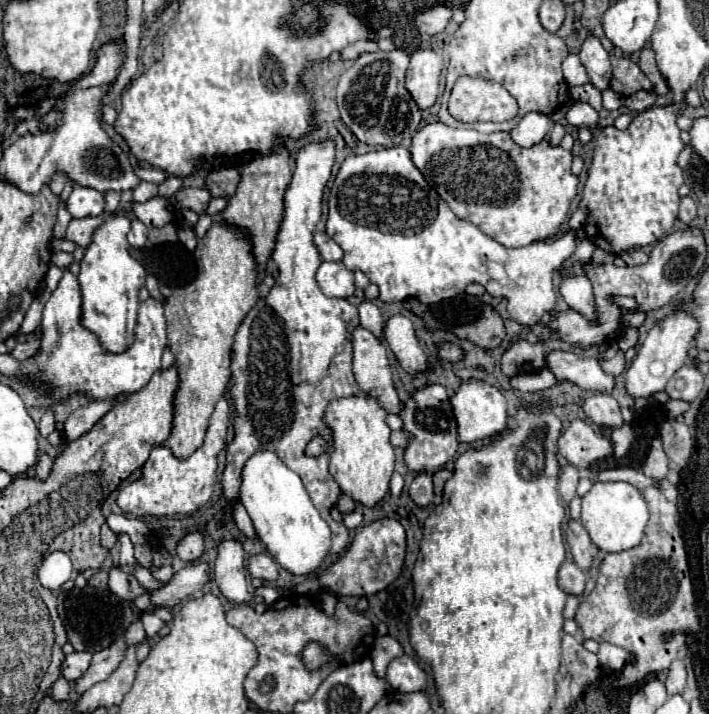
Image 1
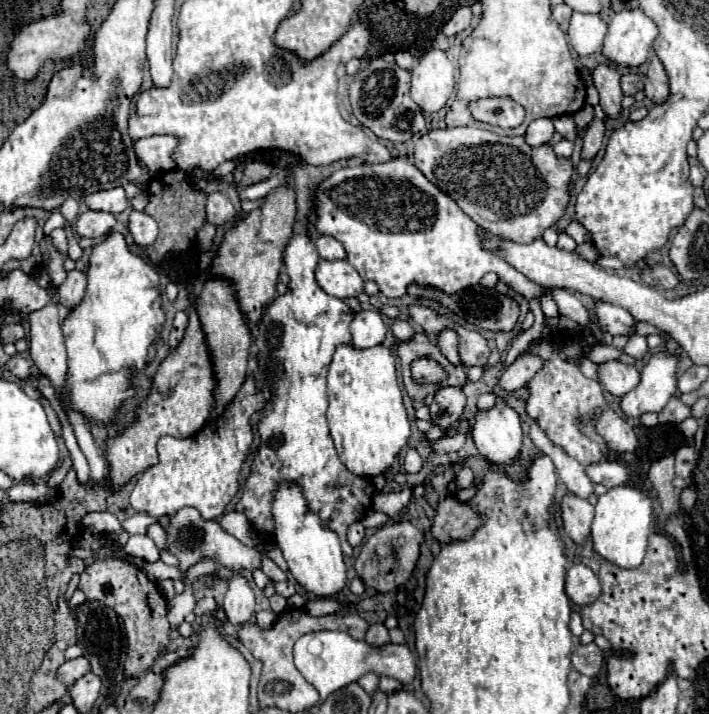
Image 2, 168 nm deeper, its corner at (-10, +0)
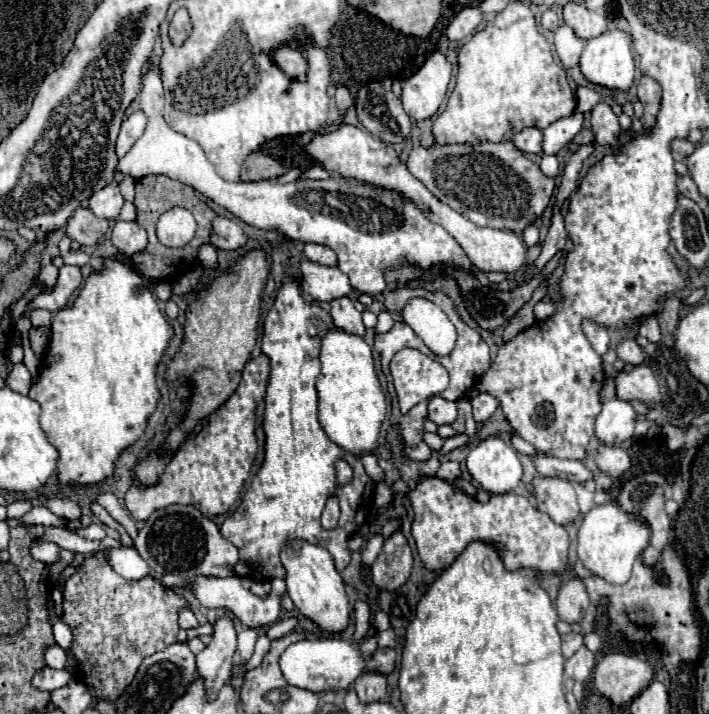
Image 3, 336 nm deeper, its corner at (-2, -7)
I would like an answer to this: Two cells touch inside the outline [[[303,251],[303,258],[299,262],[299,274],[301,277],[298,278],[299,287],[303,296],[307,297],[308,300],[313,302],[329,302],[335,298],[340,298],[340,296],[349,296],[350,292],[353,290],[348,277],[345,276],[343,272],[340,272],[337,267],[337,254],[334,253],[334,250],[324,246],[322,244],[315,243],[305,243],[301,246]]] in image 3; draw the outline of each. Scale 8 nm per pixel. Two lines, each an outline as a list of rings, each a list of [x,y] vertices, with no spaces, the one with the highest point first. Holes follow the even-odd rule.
[[[305,243],[301,246],[303,258],[324,266],[337,266],[337,254],[322,244]]]
[[[302,258],[299,262],[299,274],[301,292],[313,302],[330,303],[340,296],[349,296],[353,290],[348,277],[337,266],[324,266]]]

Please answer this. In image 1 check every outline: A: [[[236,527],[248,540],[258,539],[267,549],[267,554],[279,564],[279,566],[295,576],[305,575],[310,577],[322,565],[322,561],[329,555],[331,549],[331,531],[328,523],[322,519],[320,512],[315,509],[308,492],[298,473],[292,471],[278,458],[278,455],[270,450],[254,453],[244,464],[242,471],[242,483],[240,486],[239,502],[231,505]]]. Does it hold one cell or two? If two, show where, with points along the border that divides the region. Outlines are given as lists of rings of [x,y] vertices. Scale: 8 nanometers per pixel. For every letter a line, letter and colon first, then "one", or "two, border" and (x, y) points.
A: two, border (239, 501), (253, 524), (257, 535)

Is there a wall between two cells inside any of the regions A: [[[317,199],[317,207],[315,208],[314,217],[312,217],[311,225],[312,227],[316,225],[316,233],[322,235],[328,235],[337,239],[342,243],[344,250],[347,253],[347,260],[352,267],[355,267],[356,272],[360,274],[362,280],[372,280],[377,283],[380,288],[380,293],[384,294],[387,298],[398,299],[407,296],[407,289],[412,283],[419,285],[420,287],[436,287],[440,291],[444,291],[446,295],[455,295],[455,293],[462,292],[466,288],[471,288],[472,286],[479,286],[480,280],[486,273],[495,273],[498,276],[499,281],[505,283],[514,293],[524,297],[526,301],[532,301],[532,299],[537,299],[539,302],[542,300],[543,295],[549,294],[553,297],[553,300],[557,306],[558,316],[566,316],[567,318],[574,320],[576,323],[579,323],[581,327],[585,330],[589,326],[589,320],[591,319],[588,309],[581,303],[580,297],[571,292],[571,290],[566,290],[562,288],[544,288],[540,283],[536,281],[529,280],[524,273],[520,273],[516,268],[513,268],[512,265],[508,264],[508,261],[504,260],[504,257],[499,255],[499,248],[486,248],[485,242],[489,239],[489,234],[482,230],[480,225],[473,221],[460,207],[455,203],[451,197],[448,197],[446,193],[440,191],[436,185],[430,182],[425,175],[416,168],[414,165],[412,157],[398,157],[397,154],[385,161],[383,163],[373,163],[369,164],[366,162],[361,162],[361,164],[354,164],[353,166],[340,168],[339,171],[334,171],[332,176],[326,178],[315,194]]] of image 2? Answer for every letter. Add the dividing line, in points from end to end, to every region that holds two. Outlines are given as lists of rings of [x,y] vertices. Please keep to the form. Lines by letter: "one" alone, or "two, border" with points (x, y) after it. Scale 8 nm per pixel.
A: one

